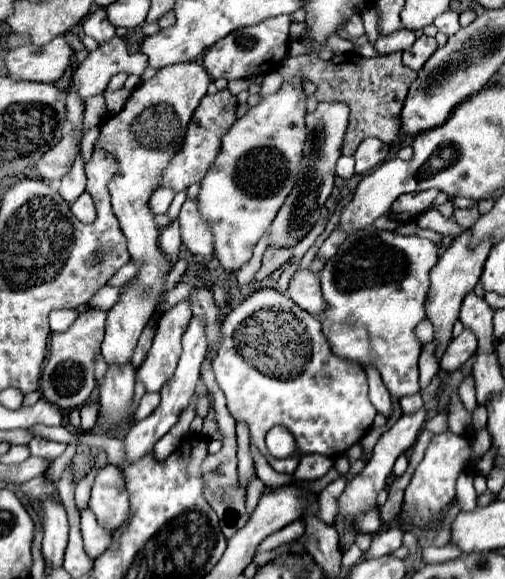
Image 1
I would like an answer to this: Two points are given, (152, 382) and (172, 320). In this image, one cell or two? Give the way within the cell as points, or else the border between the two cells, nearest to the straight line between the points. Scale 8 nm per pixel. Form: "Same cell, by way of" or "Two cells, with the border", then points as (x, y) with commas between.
Same cell, by way of (160, 350)

